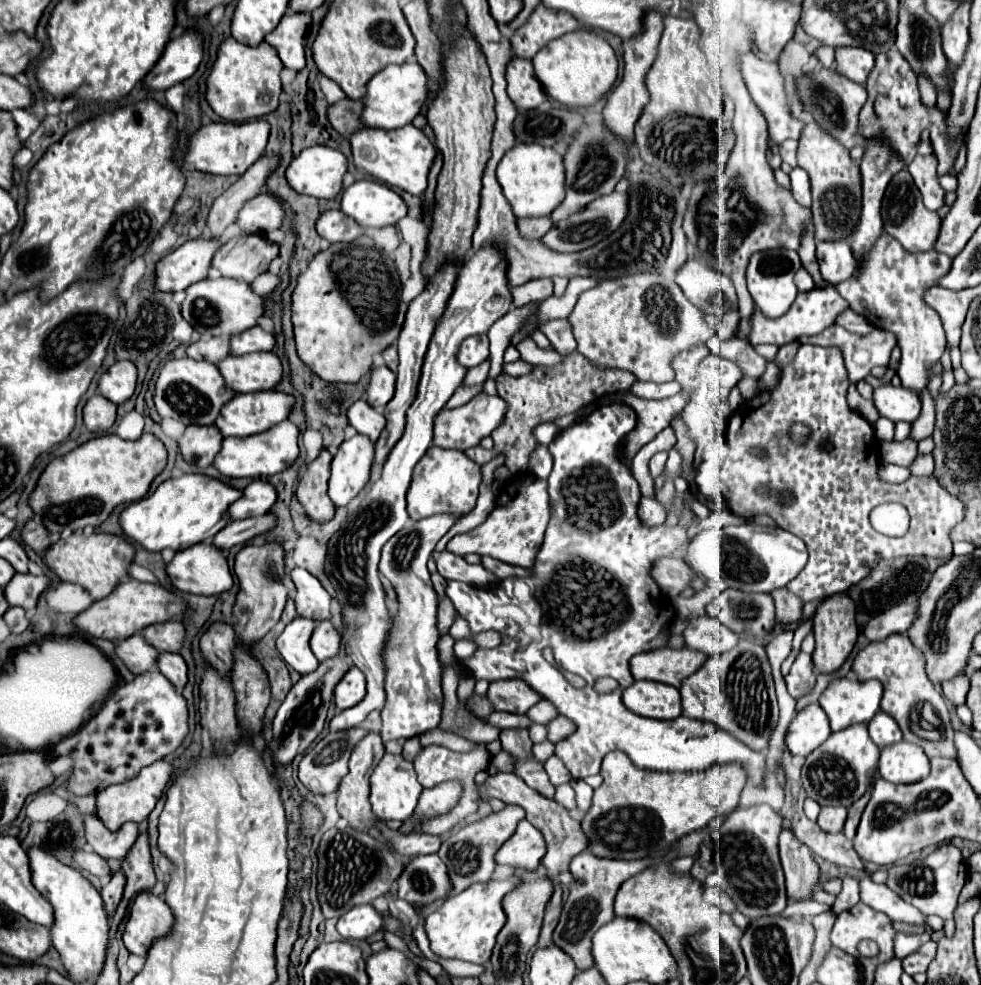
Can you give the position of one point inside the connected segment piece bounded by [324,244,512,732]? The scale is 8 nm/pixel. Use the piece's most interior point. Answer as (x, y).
(354, 552)

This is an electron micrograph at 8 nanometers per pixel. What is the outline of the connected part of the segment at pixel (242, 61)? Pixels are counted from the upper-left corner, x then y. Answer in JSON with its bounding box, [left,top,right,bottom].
[208,36,284,122]

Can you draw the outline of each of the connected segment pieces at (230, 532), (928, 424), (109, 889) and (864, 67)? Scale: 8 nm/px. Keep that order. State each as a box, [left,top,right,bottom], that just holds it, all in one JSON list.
[[214,512,276,550],[910,392,936,440],[102,872,126,908],[836,46,874,84]]

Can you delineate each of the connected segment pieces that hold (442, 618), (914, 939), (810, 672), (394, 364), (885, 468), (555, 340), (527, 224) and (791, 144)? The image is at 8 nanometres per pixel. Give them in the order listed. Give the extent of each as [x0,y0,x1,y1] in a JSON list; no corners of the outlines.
[[438,596,458,634],[894,934,930,960],[784,652,816,700],[382,344,398,372],[880,462,910,482],[540,318,576,356],[518,216,552,240],[780,140,798,166]]

